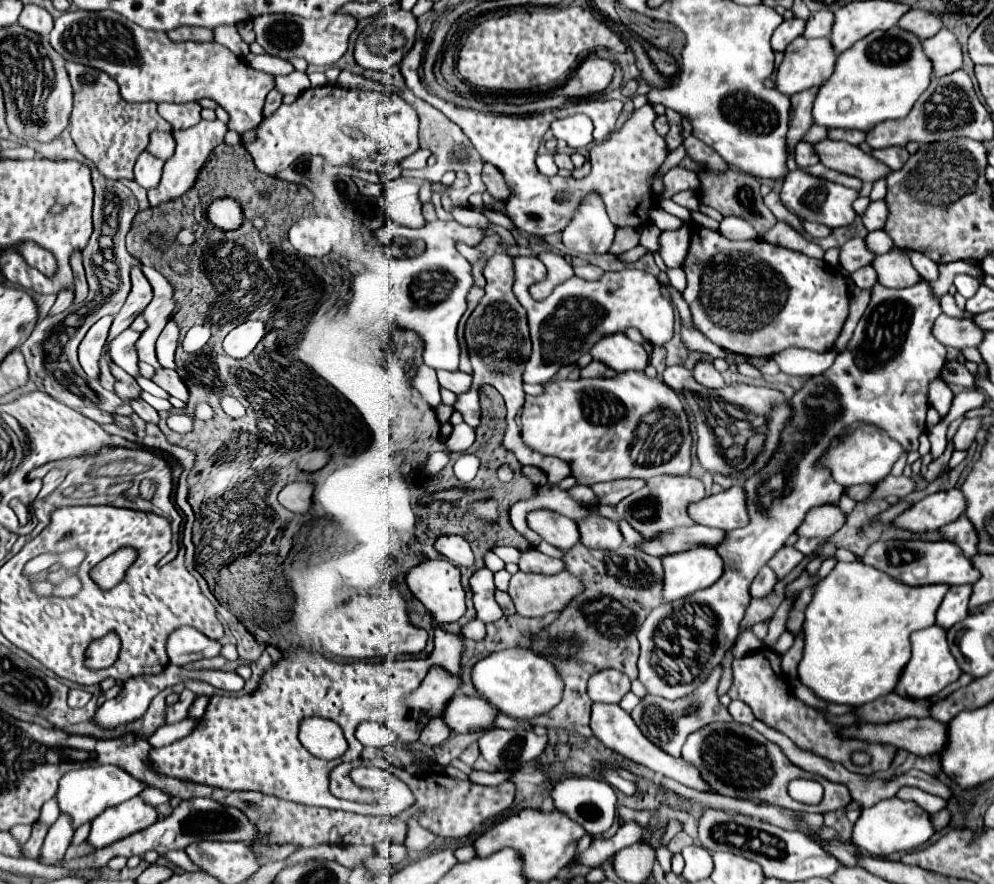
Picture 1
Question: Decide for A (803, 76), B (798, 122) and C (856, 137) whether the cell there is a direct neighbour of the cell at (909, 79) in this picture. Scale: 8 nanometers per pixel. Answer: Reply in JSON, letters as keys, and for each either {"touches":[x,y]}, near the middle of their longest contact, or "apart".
{"A":{"touches":[832,71]},"B":{"touches":[813,105]},"C":{"touches":[847,128]}}

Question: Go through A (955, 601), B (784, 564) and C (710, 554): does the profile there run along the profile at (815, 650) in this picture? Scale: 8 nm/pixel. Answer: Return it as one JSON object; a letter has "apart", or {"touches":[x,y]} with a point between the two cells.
{"A":{"touches":[939,604]},"B":"apart","C":"apart"}

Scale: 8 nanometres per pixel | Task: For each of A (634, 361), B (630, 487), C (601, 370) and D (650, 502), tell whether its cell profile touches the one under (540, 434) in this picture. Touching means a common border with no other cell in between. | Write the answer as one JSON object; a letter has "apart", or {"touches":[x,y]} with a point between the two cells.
{"A":{"touches":[629,370]},"B":{"touches":[618,479]},"C":{"touches":[599,377]},"D":{"touches":[667,474]}}

